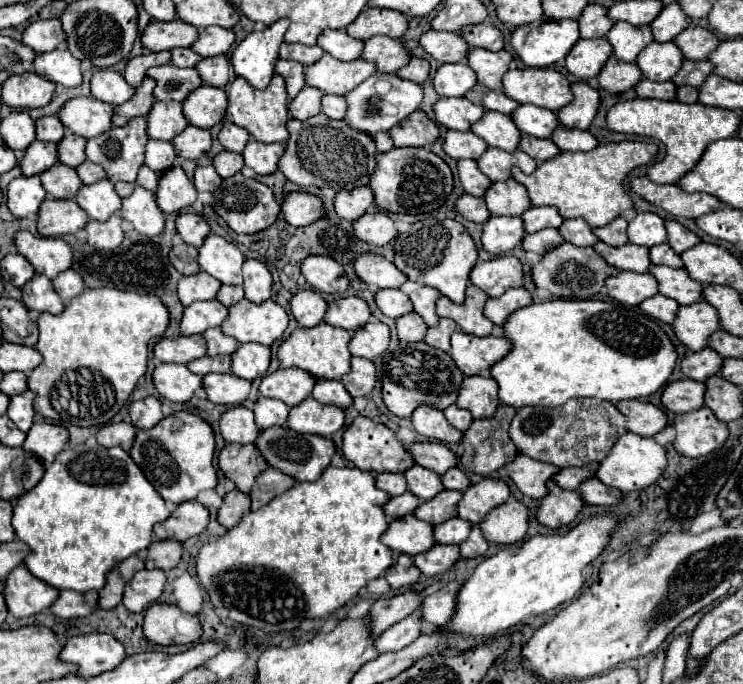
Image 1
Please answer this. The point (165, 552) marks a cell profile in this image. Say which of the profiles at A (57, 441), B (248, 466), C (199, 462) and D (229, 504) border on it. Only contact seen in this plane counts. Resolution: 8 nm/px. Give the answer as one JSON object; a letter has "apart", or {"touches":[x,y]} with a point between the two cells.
{"A":"apart","B":"apart","C":"apart","D":"apart"}

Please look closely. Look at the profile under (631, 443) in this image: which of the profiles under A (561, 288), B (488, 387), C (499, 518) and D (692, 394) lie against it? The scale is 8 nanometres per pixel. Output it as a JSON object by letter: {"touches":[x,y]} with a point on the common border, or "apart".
{"A":"apart","B":"apart","C":"apart","D":"apart"}

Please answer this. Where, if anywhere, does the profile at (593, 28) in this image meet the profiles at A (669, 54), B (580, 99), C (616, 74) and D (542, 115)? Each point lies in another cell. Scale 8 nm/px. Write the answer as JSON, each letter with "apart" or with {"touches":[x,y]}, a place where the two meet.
{"A":"apart","B":"apart","C":"apart","D":"apart"}

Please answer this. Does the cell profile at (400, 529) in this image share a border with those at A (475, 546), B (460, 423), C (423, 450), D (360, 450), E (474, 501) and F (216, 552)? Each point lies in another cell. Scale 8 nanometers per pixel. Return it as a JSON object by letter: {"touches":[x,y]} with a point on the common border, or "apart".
{"A":"apart","B":"apart","C":"apart","D":"apart","E":"apart","F":{"touches":[385,544]}}

